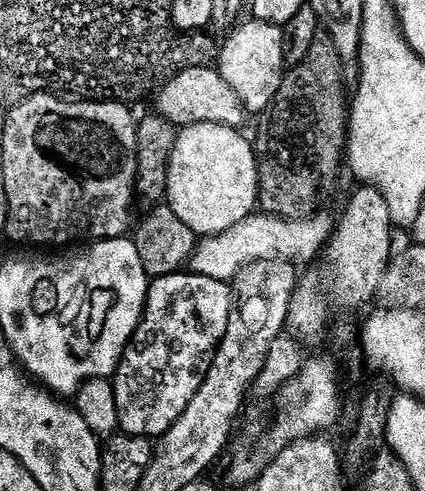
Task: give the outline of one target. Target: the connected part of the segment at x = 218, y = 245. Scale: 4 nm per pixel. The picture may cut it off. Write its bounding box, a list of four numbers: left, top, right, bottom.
[189,213,305,284]

